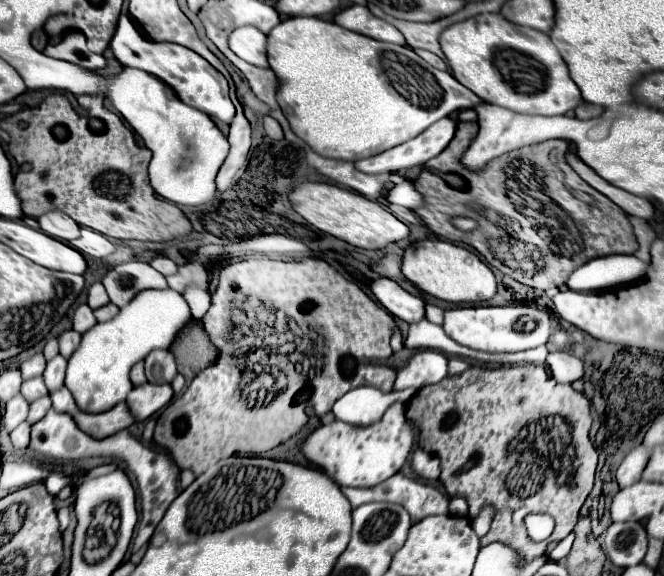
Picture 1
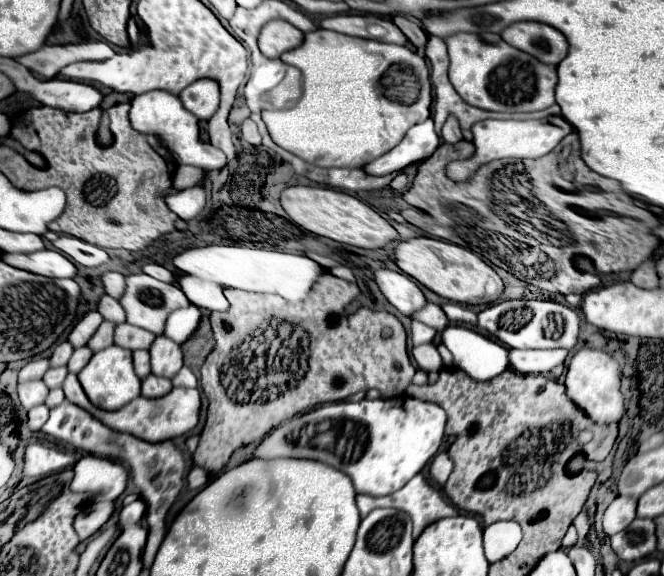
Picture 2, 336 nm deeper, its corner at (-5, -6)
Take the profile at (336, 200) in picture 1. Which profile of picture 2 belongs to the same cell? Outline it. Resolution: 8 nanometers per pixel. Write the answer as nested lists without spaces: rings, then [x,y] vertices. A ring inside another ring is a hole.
[[[303,185],[287,187],[281,193],[281,205],[291,217],[291,221],[295,221],[305,231],[339,241],[339,243],[347,243],[363,249],[379,249],[399,239],[399,233],[379,213],[375,213],[369,205],[361,203],[359,199],[337,189],[303,187]]]

